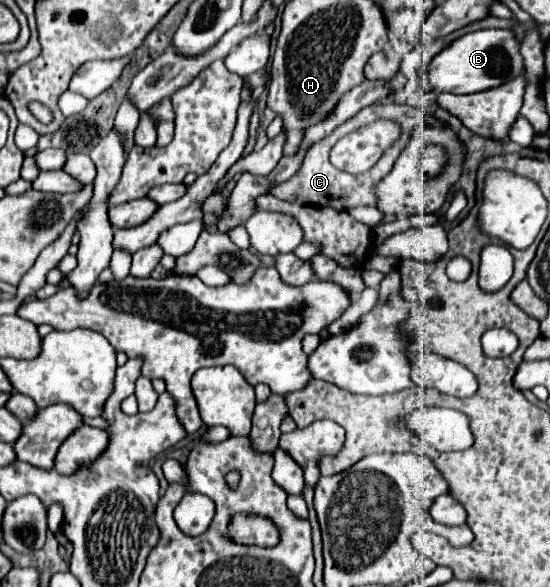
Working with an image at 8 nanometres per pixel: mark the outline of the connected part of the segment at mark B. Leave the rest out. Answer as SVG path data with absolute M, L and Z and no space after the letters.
M479 30L461 36L443 52L439 52L429 64L429 80L433 92L451 94L475 94L491 90L523 74L525 64L519 54L519 40L511 30Z

